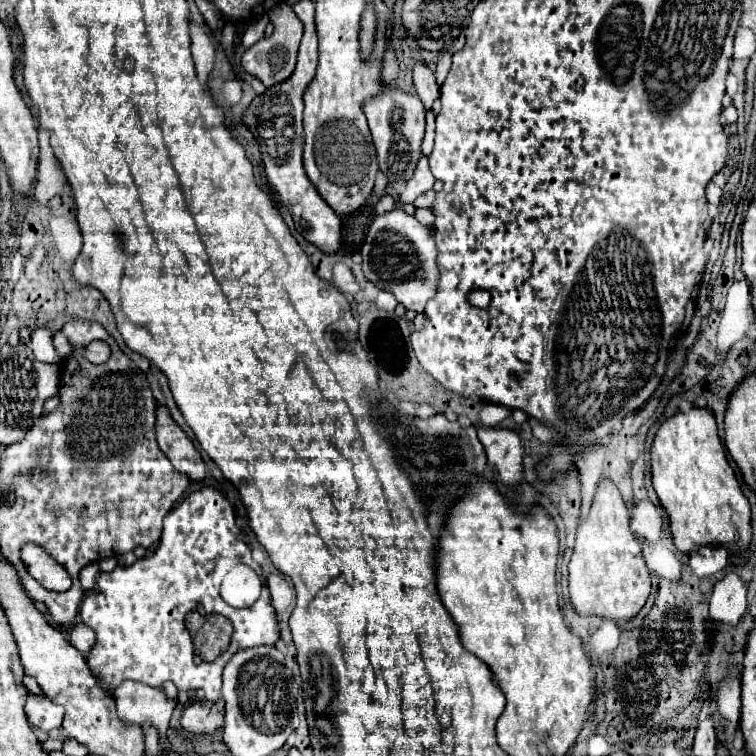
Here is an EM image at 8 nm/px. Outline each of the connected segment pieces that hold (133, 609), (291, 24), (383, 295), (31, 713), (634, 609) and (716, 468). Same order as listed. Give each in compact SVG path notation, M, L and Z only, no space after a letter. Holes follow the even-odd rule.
M203 486L201 490L191 492L179 506L171 508L165 518L163 518L163 534L159 540L159 546L155 548L153 554L147 558L141 558L139 562L131 566L117 566L113 572L101 572L99 576L99 590L89 594L81 602L79 616L81 620L95 632L95 644L91 646L87 654L87 664L105 688L117 688L121 682L135 680L143 682L147 686L161 688L165 682L173 682L179 692L189 692L203 688L207 700L215 702L221 698L222 674L225 664L231 660L231 656L239 650L253 648L253 646L273 646L277 640L277 614L271 604L269 588L263 584L261 598L251 606L251 608L233 608L229 606L217 590L217 581L221 581L225 576L226 569L232 568L233 558L239 562L247 564L255 570L260 577L261 568L253 562L249 546L241 540L241 530L235 524L235 510L229 504L229 500L217 492L211 486ZM199 604L203 604L205 610L221 610L225 618L231 620L235 634L231 640L231 646L213 662L202 661L200 664L194 663L194 645L192 638L185 628L185 614L195 610Z
M277 4L271 12L269 12L269 20L273 22L275 30L271 36L267 38L261 38L259 42L255 42L251 48L245 50L243 58L241 58L241 64L243 68L257 76L265 86L271 86L271 84L277 84L281 80L285 80L293 68L295 68L295 62L297 62L297 50L299 50L299 42L301 42L301 36L303 36L303 28L301 28L301 20L295 16L295 12L285 4Z
M379 292L379 298L375 300L375 306L393 312L395 306L397 306L397 300L395 300L395 296L391 292Z
M27 694L27 704L25 704L25 714L29 722L45 732L59 728L63 720L63 708L49 702L43 694Z
M603 478L587 516L579 518L575 548L569 560L571 604L579 614L597 614L613 622L625 622L641 610L649 590L651 576L641 546L629 528L629 508L617 486L609 478Z
M693 408L691 414L677 412L667 418L657 430L651 446L651 480L661 506L667 510L671 522L673 542L681 552L695 552L703 544L723 544L731 552L743 550L751 540L751 508L743 494L739 478L731 468L721 438L717 434L715 416L709 408Z

